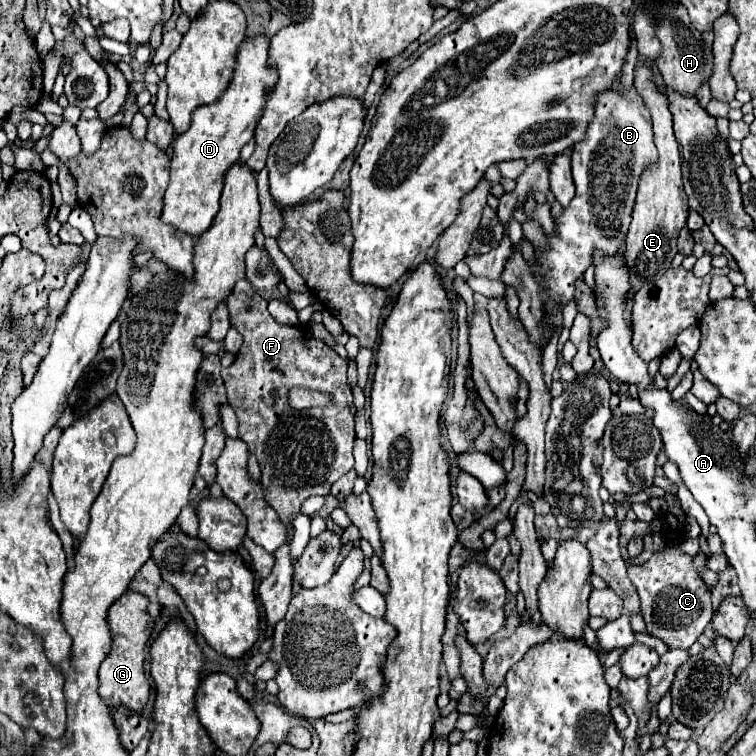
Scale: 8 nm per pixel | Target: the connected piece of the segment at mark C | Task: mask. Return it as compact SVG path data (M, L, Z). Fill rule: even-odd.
M663 514L655 518L663 522L661 534L667 538L667 546L663 552L655 552L645 564L629 564L629 578L639 592L647 632L655 638L661 638L671 648L687 650L703 634L705 626L713 618L711 592L695 568L693 556L677 548L685 540L685 532L667 526Z

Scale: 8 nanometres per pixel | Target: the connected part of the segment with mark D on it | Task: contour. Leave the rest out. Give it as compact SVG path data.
M261 36L245 38L229 90L217 102L197 108L193 112L191 128L185 134L175 136L171 154L171 182L165 192L161 212L163 224L169 224L189 236L201 236L213 224L219 212L223 176L227 168L239 160L241 148L253 136L253 130L261 118L265 90L277 82L277 72L267 68L267 48L269 42Z

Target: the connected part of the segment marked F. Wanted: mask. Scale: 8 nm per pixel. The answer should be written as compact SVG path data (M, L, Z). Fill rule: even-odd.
M241 278L241 280L235 284L235 288L231 290L231 294L229 294L227 300L225 300L225 306L229 308L231 326L237 328L237 332L243 336L243 346L241 346L241 350L237 352L235 362L233 362L227 370L221 370L221 378L223 378L223 382L225 382L225 390L227 390L227 400L229 400L229 404L233 406L233 410L235 410L235 414L237 414L237 420L239 420L239 436L247 442L247 446L249 446L249 454L255 454L255 456L257 456L257 462L259 462L259 466L261 466L261 474L263 474L263 476L261 476L261 486L263 486L265 500L267 500L267 504L269 504L271 508L275 508L275 512L279 514L281 522L285 522L285 526L291 528L291 534L293 534L293 520L295 520L297 514L301 514L301 506L303 506L303 502L305 502L309 496L315 496L315 494L319 494L319 496L327 496L329 490L331 490L331 486L333 486L333 482L335 482L337 478L341 478L343 474L347 474L347 472L353 468L355 412L357 412L357 410L355 410L355 406L353 406L351 388L349 388L347 378L345 378L349 360L347 360L347 358L341 358L341 356L339 356L333 348L329 348L325 342L315 340L315 338L307 338L307 332L305 332L301 326L283 326L283 324L277 324L277 322L273 320L273 316L267 312L267 300L263 300L263 296L257 294L257 292L249 286L249 282L247 282L245 278ZM291 388L307 388L307 390L329 392L329 394L333 394L335 404L333 404L333 408L319 410L319 412L295 412L295 410L289 406L289 390L291 390Z

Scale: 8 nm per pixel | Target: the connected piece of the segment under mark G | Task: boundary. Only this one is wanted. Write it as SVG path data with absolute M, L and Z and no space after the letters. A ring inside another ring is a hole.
M129 590L109 608L107 624L109 624L113 642L111 642L111 650L107 658L101 662L101 668L99 668L99 696L109 708L125 706L127 710L141 712L149 700L151 686L143 672L145 644L151 638L151 630L149 630L151 616L147 612L147 604L149 600L143 594Z

